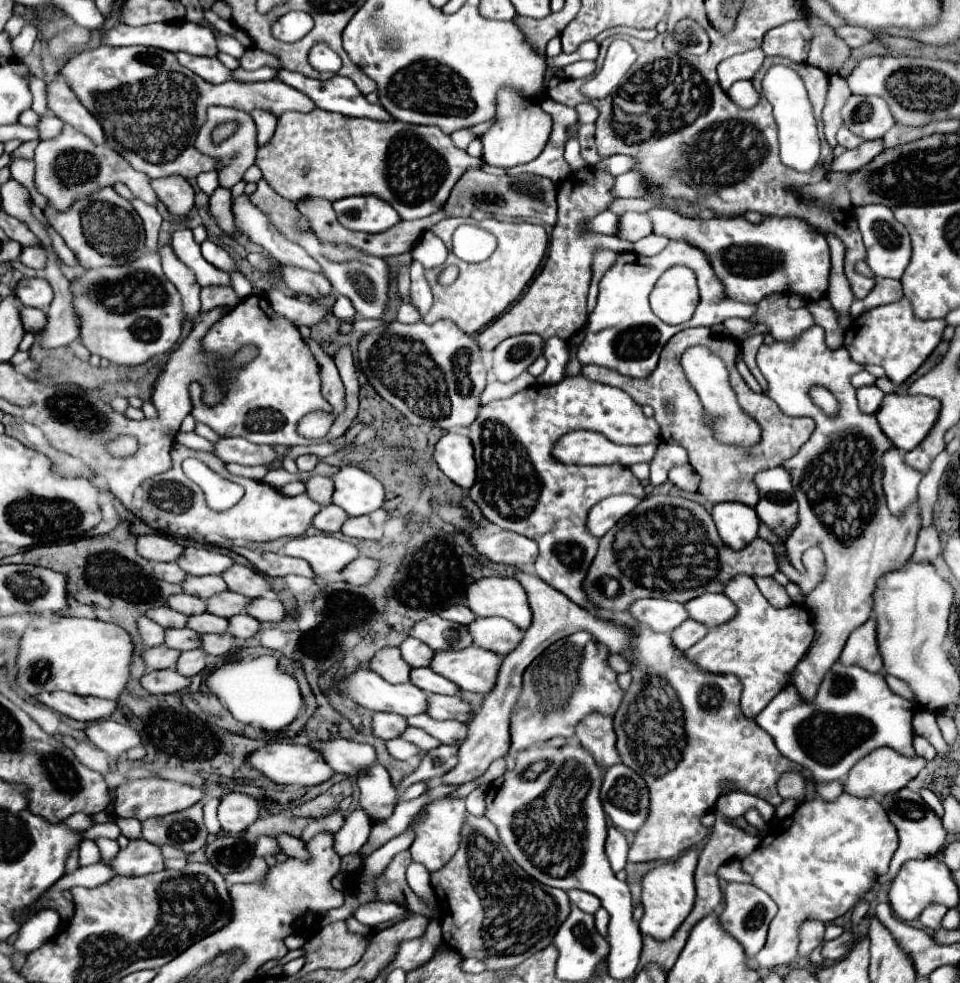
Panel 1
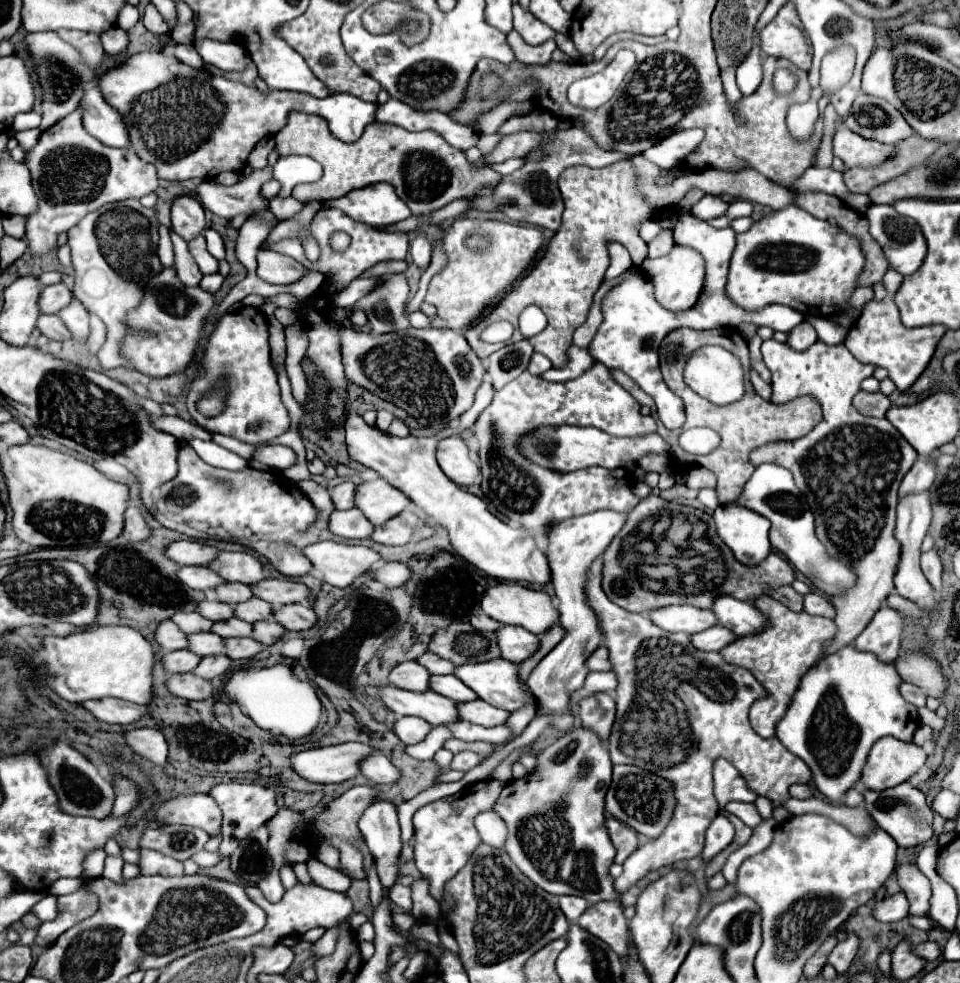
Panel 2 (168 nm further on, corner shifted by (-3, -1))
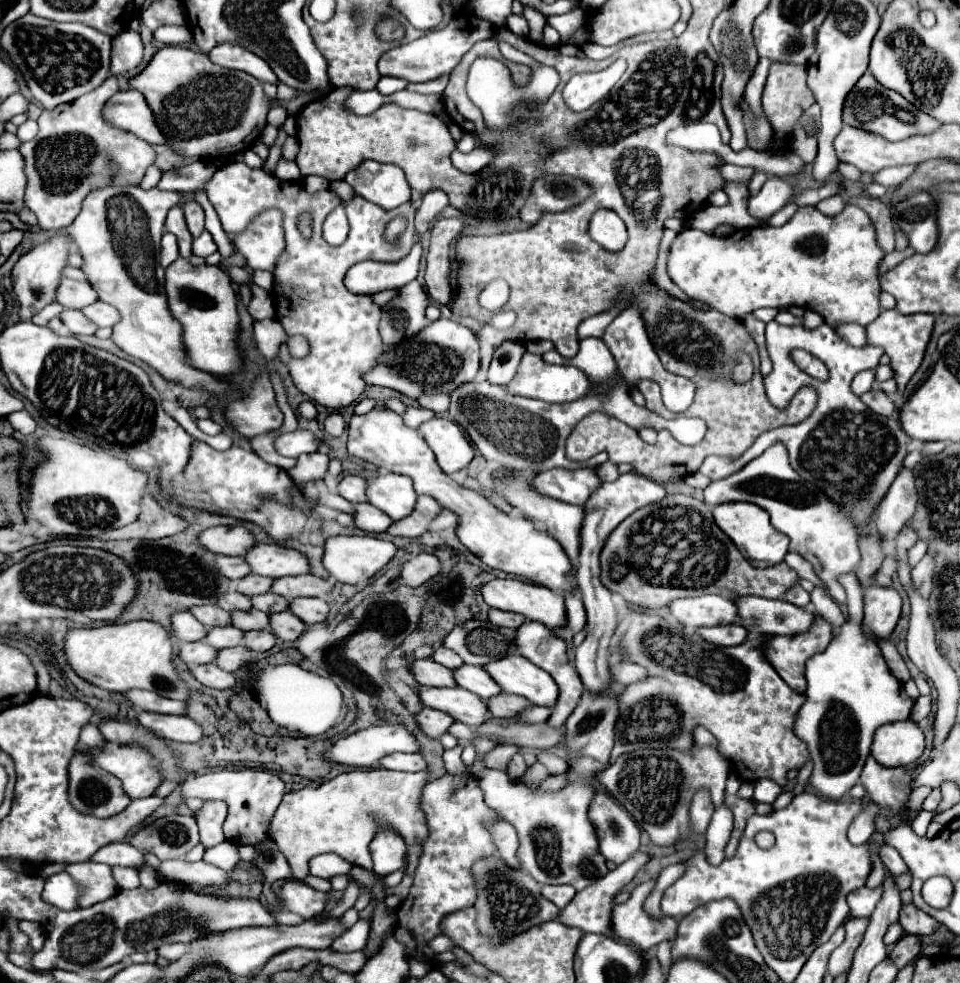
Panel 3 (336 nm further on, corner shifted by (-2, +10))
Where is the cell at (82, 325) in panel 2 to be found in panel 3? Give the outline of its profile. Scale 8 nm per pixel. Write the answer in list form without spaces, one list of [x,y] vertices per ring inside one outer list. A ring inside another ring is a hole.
[[[102,301],[92,303],[90,307],[84,307],[82,313],[84,313],[92,323],[96,323],[98,327],[112,327],[114,323],[120,321],[118,311],[116,311],[112,305],[102,303]]]

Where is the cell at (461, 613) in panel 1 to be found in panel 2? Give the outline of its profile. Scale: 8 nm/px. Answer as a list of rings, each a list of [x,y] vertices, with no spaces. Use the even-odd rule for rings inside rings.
[[[473,614],[471,626],[475,626],[475,630],[479,630],[479,632],[497,632],[501,628],[501,622],[489,618],[487,614]]]

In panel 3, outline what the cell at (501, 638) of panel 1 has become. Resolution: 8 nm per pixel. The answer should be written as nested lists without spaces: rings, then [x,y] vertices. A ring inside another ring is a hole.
[[[526,621],[526,623],[522,623],[522,627],[516,629],[514,645],[516,645],[516,649],[518,649],[520,655],[524,655],[524,657],[530,659],[534,665],[538,665],[538,667],[542,667],[544,671],[548,671],[548,673],[552,675],[552,679],[558,683],[558,689],[560,689],[560,693],[558,693],[558,703],[554,705],[552,715],[548,717],[546,723],[550,723],[550,727],[562,727],[562,725],[566,723],[568,715],[570,715],[570,713],[574,711],[574,707],[578,705],[578,701],[580,701],[580,697],[582,697],[582,691],[584,691],[582,681],[580,681],[576,669],[568,663],[568,657],[566,657],[566,643],[564,643],[562,639],[554,637],[552,631],[550,631],[548,627],[544,627],[542,623],[538,623],[538,621]]]

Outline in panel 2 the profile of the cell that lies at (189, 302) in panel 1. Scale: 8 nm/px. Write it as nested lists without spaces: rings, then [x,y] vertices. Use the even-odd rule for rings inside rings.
[[[171,230],[171,240],[173,240],[173,246],[175,246],[175,270],[179,274],[179,280],[185,284],[185,286],[197,286],[203,278],[203,274],[199,272],[189,248],[187,248],[187,242],[175,234]]]

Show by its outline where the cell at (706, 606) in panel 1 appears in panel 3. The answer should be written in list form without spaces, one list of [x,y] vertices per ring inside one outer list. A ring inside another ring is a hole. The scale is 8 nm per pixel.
[[[738,597],[738,619],[750,635],[792,635],[808,631],[814,615],[784,599],[764,597]]]

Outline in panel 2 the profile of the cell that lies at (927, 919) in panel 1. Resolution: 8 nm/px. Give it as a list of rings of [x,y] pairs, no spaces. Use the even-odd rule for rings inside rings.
[[[911,862],[899,864],[895,868],[895,874],[899,888],[909,900],[909,912],[915,916],[925,916],[929,912],[929,898],[931,898],[931,884],[925,878],[925,874],[921,874],[917,864]]]

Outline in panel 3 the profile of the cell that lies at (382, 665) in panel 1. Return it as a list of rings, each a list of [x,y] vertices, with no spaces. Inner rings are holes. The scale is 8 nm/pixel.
[[[418,659],[418,663],[414,663],[414,667],[410,671],[414,671],[414,677],[418,679],[420,685],[426,685],[426,687],[454,687],[454,685],[444,685],[444,683],[454,683],[452,669],[446,669],[438,663],[434,663],[432,659]]]

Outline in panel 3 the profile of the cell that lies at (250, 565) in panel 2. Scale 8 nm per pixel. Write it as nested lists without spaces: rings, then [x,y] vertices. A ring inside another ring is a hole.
[[[258,543],[244,555],[244,559],[248,561],[252,573],[266,575],[272,579],[284,575],[308,573],[308,559],[302,553],[276,543],[270,545]]]

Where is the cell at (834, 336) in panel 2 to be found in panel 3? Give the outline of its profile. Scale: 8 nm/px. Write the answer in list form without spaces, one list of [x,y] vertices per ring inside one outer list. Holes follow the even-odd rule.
[[[840,323],[838,327],[834,327],[838,331],[838,335],[842,335],[842,339],[846,339],[846,343],[854,345],[854,347],[862,347],[866,345],[866,331],[862,325],[856,323]]]

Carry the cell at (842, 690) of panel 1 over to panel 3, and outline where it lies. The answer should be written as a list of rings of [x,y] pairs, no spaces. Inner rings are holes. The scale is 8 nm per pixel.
[[[842,575],[840,583],[848,593],[848,621],[840,627],[826,651],[806,661],[806,701],[794,721],[794,733],[808,745],[814,763],[810,783],[822,797],[834,801],[844,797],[858,783],[874,731],[892,721],[906,721],[914,707],[914,701],[906,695],[902,683],[882,657],[878,643],[860,629],[864,603],[856,575]]]

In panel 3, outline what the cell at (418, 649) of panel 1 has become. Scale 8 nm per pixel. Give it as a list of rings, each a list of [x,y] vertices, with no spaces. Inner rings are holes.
[[[438,647],[430,655],[430,659],[436,661],[436,663],[440,663],[440,665],[444,665],[444,667],[450,667],[450,669],[458,669],[462,665],[462,659],[454,651],[450,651],[448,647]]]

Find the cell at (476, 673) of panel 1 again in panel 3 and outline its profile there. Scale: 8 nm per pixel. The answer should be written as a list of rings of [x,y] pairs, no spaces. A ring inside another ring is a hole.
[[[510,653],[494,663],[486,663],[488,675],[502,687],[502,693],[514,693],[526,697],[532,705],[554,707],[558,697],[558,685],[554,679],[526,657]]]

